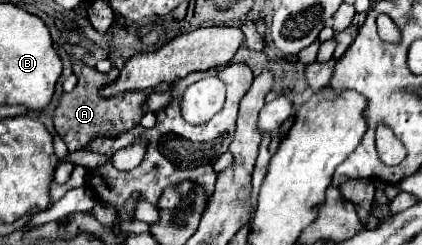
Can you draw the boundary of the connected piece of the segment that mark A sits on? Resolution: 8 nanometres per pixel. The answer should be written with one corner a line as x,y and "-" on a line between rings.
75,61
73,63
73,73
77,75
79,83
71,93
65,93
59,101
59,107
55,111
53,123
55,123
55,131
57,135
67,143
69,151
79,151
83,145
87,145
93,137
97,137
99,133
121,133
125,129
131,129
133,125
137,125
143,117
143,105
147,101
149,91
127,91
109,99
101,99
99,91
101,87
115,83
119,71
111,69
109,75
99,73
95,67
85,65
83,61

